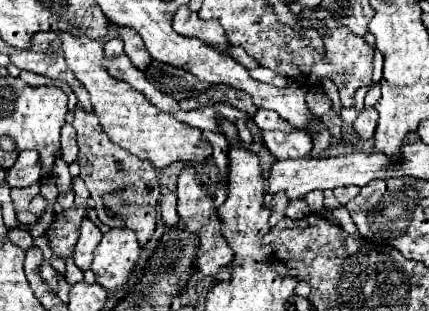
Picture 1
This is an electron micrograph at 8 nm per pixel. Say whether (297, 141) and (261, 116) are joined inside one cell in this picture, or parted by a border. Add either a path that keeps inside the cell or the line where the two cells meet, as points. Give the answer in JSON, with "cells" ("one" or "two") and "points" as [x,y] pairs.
{"cells":"two","points":[[261,131],[281,130],[291,132],[295,129]]}

